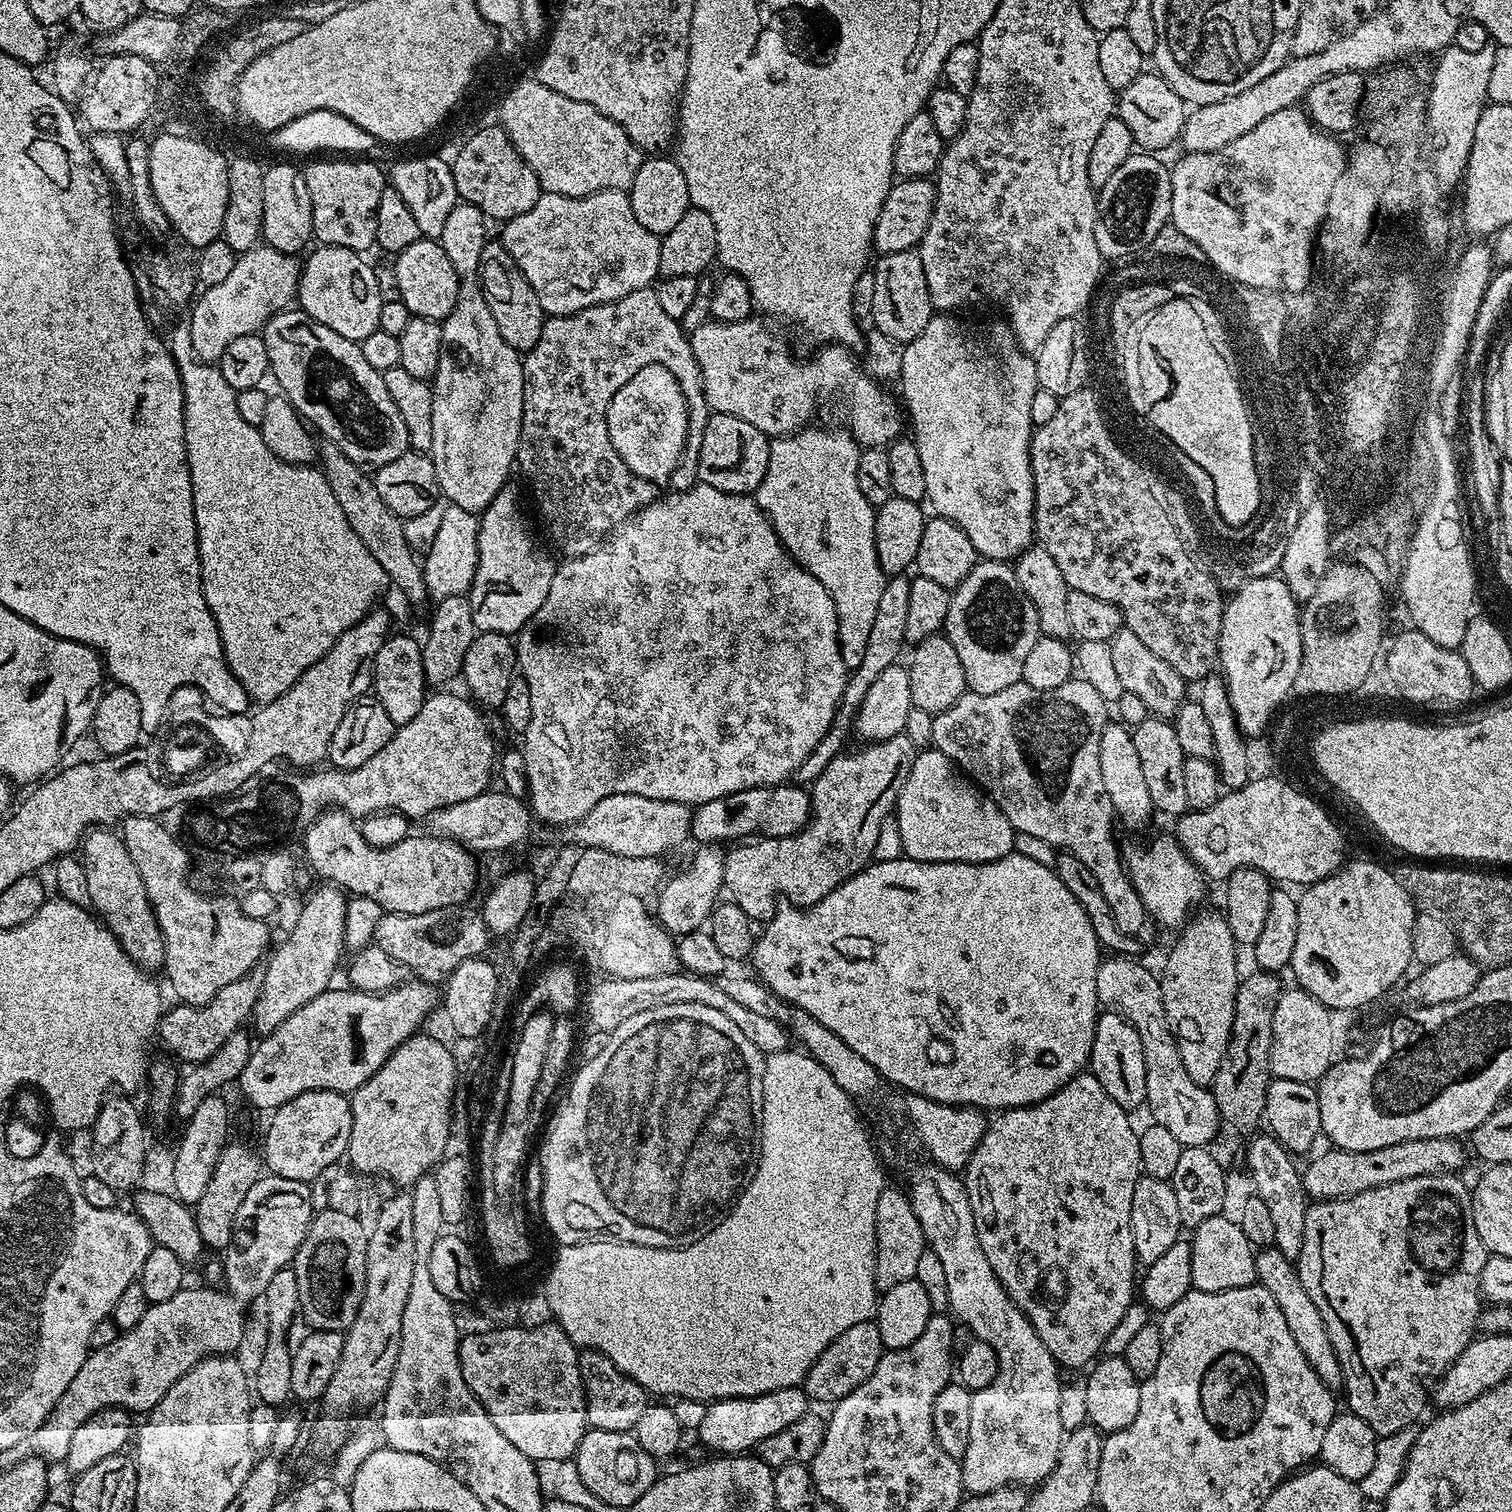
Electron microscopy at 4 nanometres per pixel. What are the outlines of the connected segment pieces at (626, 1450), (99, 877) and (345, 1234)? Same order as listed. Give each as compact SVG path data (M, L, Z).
M589 1427L578 1446L574 1462L586 1488L602 1502L614 1506L617 1510L626 1510L658 1479L656 1472L657 1457L646 1454L638 1446L632 1432L615 1432Z
M97 826L85 835L82 841L82 863L86 870L86 887L90 890L90 902L95 915L104 927L116 935L116 941L124 953L138 967L157 970L164 967L164 935L156 921L156 909L152 907L130 850L126 850L124 837L108 826Z
M325 1207L312 1217L306 1230L306 1238L302 1238L302 1246L298 1246L296 1257L291 1262L294 1278L298 1282L298 1294L295 1303L300 1303L300 1312L309 1325L309 1329L318 1332L347 1332L352 1321L356 1319L356 1309L360 1307L360 1299L364 1297L366 1282L366 1250L368 1249L369 1229L366 1229L350 1214Z

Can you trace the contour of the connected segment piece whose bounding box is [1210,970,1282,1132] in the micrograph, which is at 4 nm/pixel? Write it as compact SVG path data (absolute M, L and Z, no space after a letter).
M1266 970L1253 973L1245 975L1236 988L1232 1036L1210 1085L1221 1119L1242 1132L1259 1125L1263 1117L1266 1090L1272 1079L1272 1064L1269 1060L1273 1044L1273 1007L1282 990L1273 973Z

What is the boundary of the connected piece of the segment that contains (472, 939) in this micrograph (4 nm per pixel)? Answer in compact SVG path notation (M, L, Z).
M439 908L426 915L385 913L375 928L373 943L393 963L402 964L406 968L451 973L462 961L481 955L488 940L490 941L490 933L485 926L483 915L467 908Z

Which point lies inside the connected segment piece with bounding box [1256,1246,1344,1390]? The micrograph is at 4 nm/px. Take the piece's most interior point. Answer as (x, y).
(1274, 1272)

